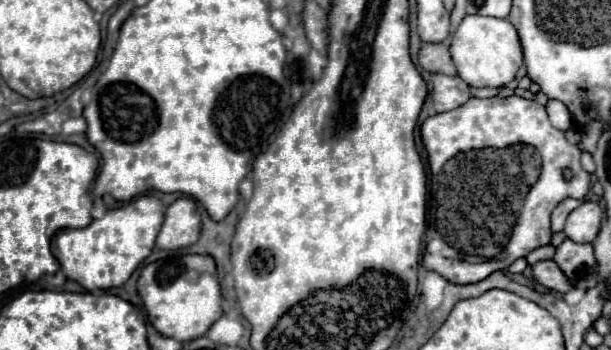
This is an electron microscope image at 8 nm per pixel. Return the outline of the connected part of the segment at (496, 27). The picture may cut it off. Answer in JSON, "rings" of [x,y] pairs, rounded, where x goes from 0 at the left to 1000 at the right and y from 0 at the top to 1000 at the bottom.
{"rings":[[[763,46],[746,80],[736,126],[740,171],[750,194],[750,217],[779,251],[818,251],[841,229],[848,194],[854,189],[854,131],[845,80],[825,51],[805,46]]]}

